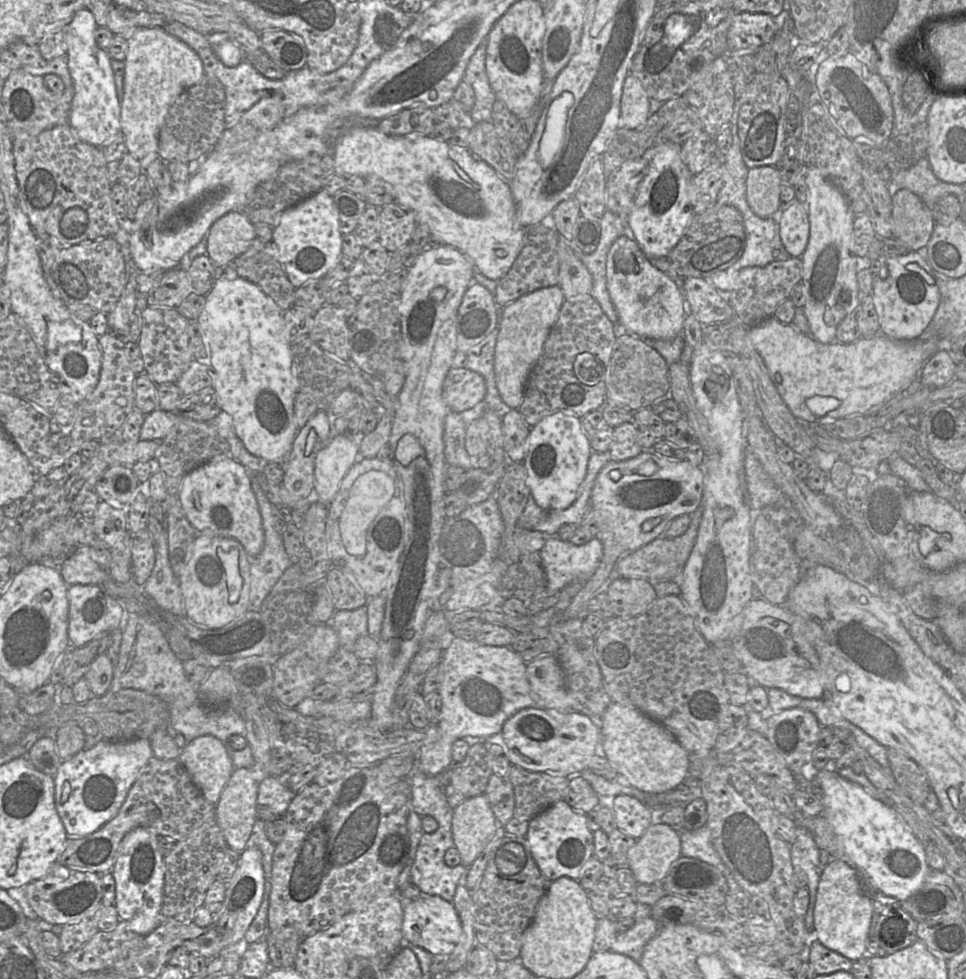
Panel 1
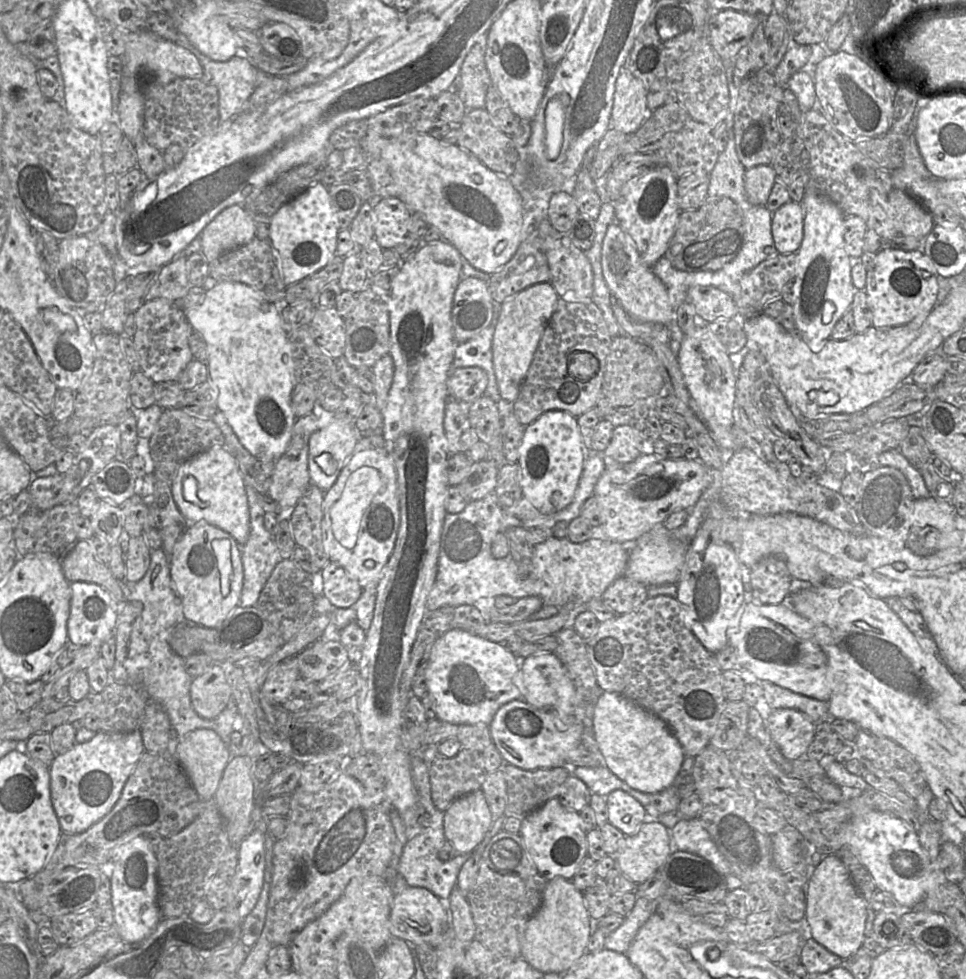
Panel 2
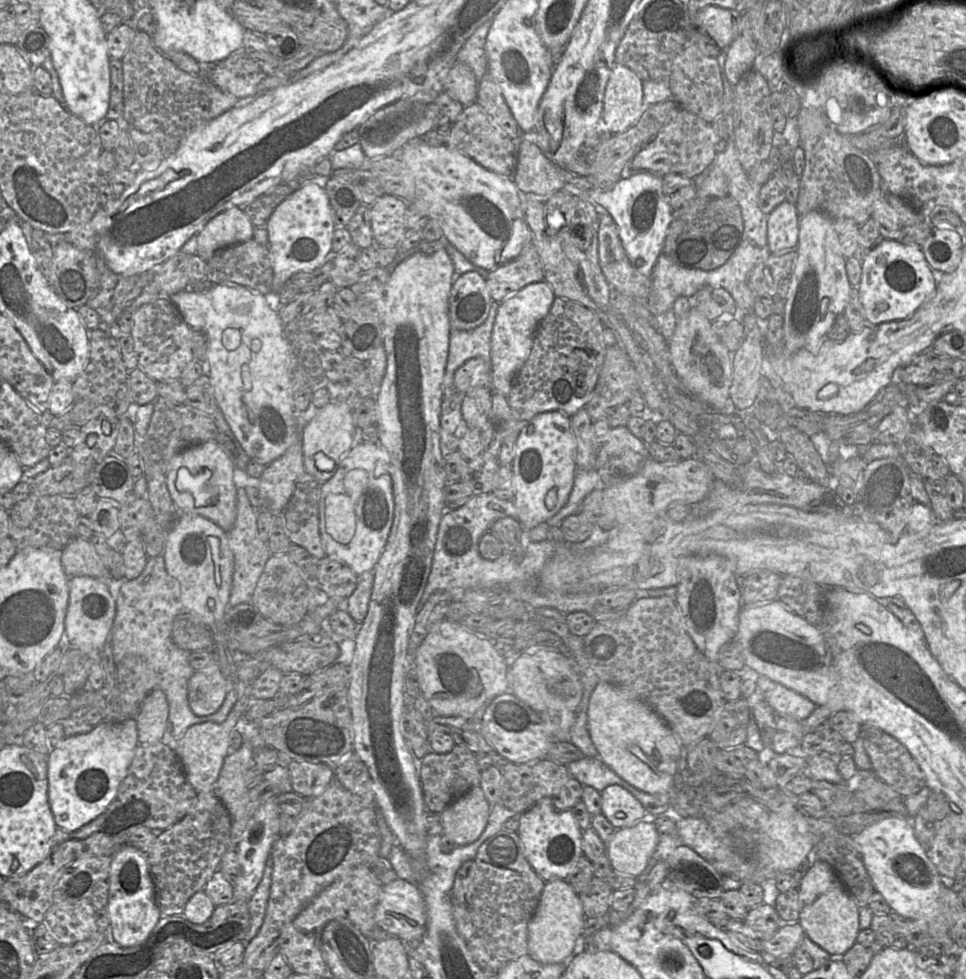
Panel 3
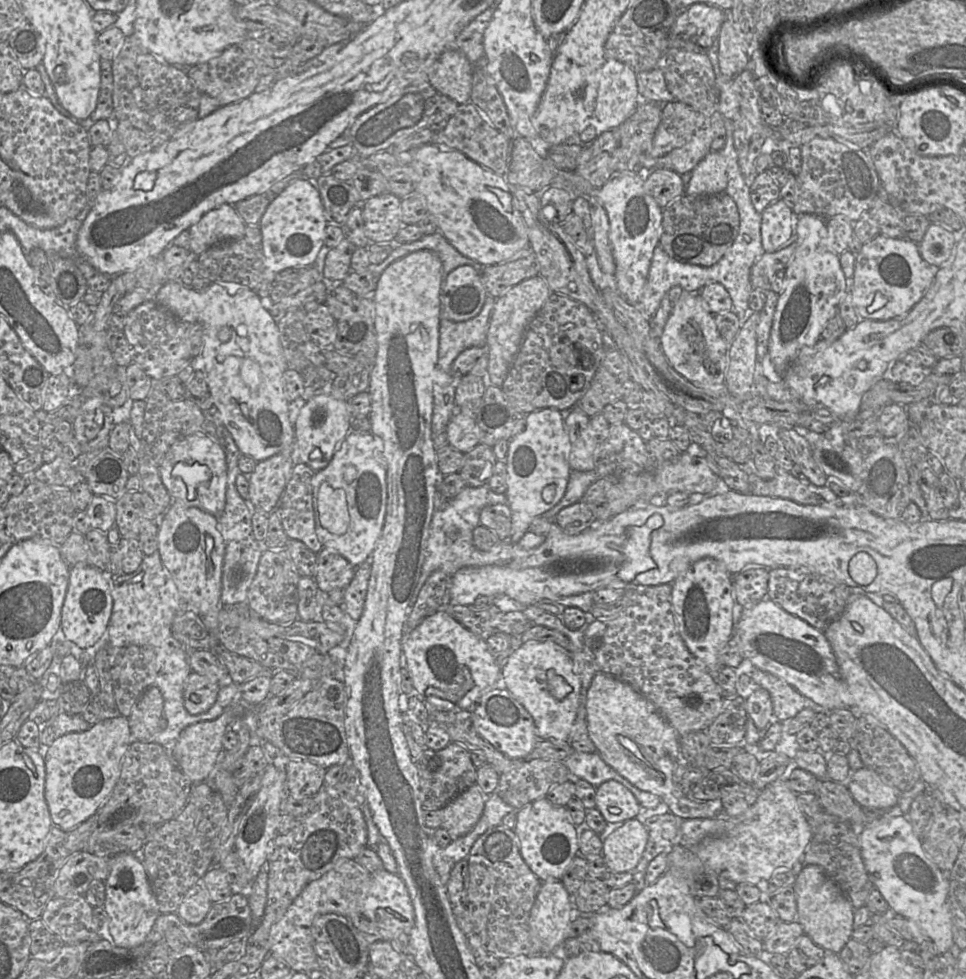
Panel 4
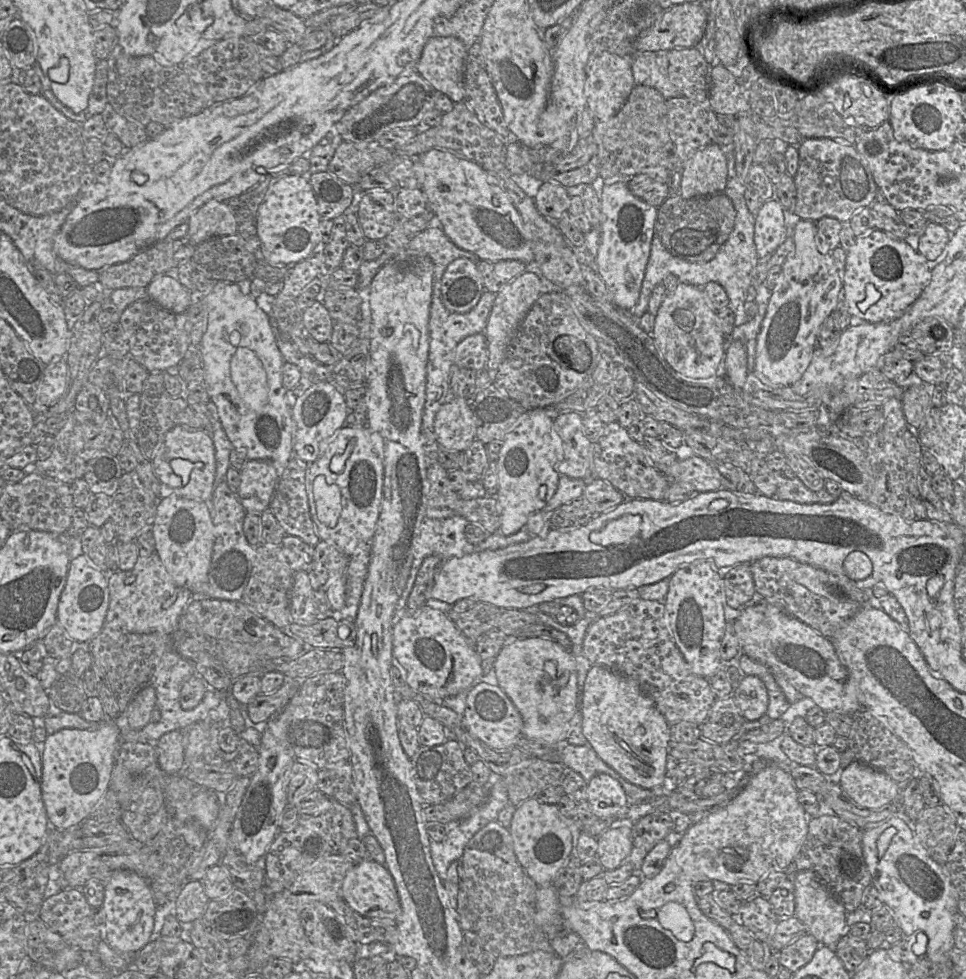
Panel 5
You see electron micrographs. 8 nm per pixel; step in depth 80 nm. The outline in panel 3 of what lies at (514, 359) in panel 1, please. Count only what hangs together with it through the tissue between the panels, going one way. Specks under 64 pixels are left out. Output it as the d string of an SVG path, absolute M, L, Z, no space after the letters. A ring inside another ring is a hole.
M546 281L526 285L499 303L490 340L491 388L507 397L519 370L527 360L535 331L548 314L554 295Z

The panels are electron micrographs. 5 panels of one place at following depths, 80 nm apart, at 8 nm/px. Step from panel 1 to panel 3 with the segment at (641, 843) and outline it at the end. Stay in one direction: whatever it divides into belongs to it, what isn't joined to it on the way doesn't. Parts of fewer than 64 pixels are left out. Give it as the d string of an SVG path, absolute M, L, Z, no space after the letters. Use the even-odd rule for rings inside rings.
M641 821L631 827L617 829L606 845L605 855L613 870L637 878L646 869L657 843L658 832L655 824Z

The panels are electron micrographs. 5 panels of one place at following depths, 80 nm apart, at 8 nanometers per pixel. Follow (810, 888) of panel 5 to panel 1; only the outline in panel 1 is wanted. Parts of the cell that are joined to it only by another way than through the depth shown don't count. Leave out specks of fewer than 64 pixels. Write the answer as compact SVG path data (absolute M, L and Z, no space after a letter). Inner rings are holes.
M843 860L828 863L822 871L814 906L814 928L826 948L856 962L865 958L866 939L873 914L873 902L862 886L858 870Z

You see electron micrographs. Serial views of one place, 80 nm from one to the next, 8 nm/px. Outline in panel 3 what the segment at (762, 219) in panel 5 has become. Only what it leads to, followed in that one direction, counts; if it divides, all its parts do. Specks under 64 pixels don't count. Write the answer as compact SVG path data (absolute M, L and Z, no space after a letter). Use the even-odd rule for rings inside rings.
M783 201L767 215L767 239L771 254L795 248L799 238L799 220L795 204Z

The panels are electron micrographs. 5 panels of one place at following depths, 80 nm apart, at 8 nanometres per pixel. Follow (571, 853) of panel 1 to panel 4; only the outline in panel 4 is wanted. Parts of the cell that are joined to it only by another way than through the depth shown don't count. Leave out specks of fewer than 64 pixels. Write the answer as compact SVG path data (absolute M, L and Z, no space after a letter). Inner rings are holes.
M545 798L534 800L516 811L513 831L523 860L541 882L560 881L573 858L579 854L577 829L569 813L565 807L553 805Z

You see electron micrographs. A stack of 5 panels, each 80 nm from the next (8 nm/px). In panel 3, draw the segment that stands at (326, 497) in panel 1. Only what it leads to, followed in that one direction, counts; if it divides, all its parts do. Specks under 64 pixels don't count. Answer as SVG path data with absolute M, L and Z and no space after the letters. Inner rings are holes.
M329 403L317 409L314 417L302 430L305 471L321 483L328 481L334 475L342 458L352 448L354 432L352 413L346 405Z

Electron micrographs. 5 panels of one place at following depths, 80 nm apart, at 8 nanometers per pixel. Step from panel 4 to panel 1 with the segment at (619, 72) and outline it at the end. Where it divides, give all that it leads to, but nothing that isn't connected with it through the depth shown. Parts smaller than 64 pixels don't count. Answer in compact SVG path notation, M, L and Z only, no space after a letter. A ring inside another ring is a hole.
M628 74L621 95L619 127L643 127L650 115L649 100L641 82L632 74Z

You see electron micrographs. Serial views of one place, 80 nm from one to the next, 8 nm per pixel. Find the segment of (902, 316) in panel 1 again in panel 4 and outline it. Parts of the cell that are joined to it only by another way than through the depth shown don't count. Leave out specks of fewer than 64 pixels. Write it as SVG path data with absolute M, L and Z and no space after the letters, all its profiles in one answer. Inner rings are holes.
M878 234L862 245L855 258L850 295L861 320L886 321L905 315L925 294L934 281L939 267L927 263L919 253L918 244L904 238Z

